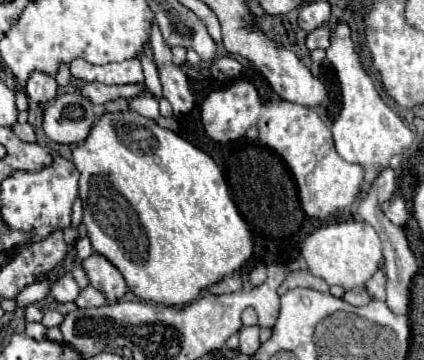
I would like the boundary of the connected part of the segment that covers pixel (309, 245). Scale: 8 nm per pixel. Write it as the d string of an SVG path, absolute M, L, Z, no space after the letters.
M339 222L311 232L301 244L301 256L313 276L323 278L327 284L339 284L353 290L357 286L365 286L365 282L375 274L383 260L383 248L377 232L367 222Z

